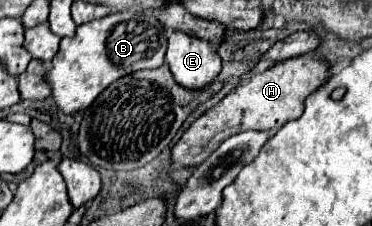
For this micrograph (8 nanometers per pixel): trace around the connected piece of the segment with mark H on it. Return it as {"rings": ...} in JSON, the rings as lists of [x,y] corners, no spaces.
{"rings":[[[315,55],[291,57],[249,77],[247,83],[225,95],[215,107],[201,115],[171,149],[171,165],[195,167],[203,163],[227,137],[241,131],[277,131],[303,113],[303,101],[329,77],[327,65]]]}

